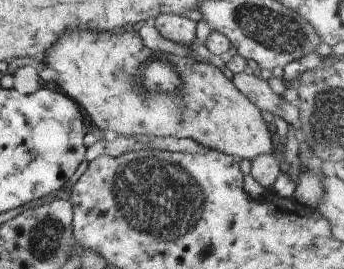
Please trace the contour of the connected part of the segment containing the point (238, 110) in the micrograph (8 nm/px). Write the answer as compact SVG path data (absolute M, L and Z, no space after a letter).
M70 29L62 33L48 49L44 59L40 59L46 67L56 71L58 78L56 83L64 95L74 100L82 112L86 112L90 121L99 129L110 129L118 135L130 136L156 136L176 137L192 139L208 150L216 150L224 155L230 155L235 159L251 161L258 154L273 153L272 139L268 134L266 122L262 120L259 109L246 99L240 91L232 85L222 71L208 63L201 63L190 56L176 57L164 52L158 59L166 59L168 63L174 63L174 69L178 75L182 75L182 83L178 85L178 91L174 95L146 95L142 87L138 87L138 69L146 59L154 59L153 50L142 45L138 32L124 31L78 31Z

